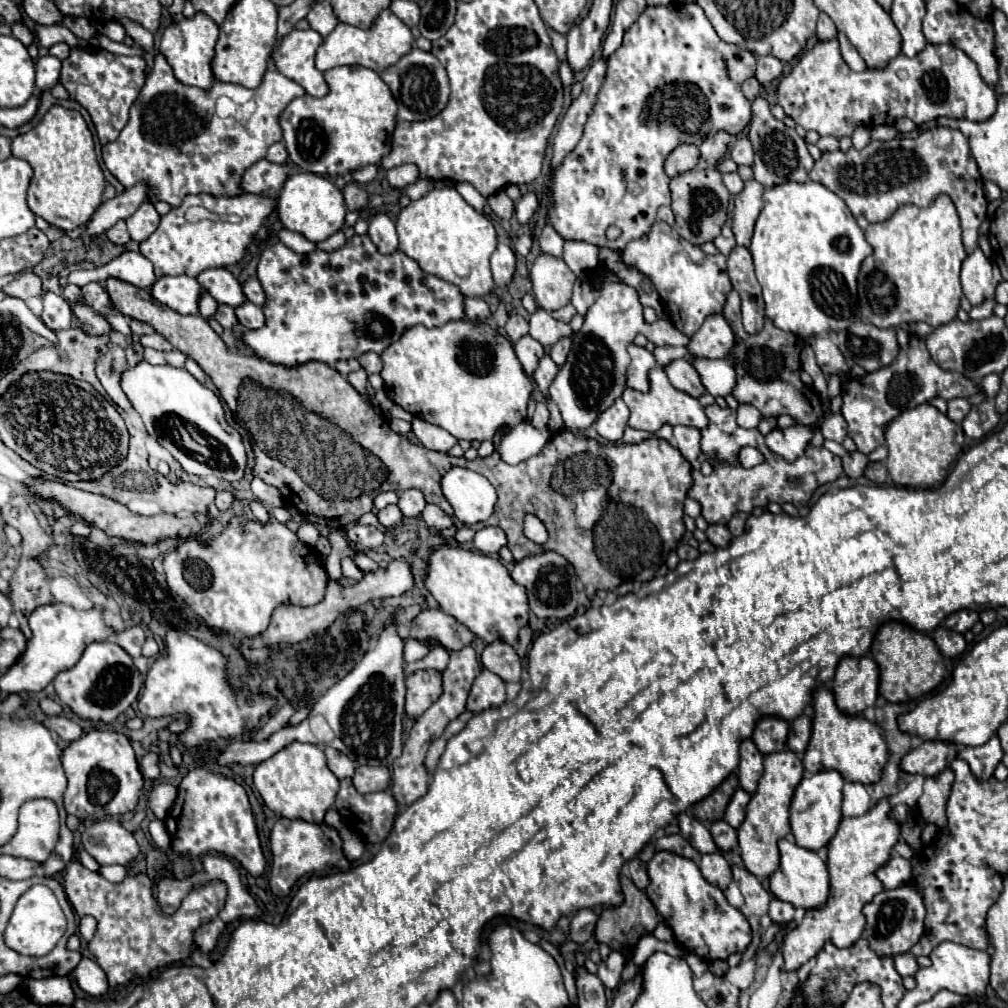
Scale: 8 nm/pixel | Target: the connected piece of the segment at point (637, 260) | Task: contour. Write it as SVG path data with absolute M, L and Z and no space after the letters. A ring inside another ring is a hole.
M655 222L645 236L629 242L621 252L621 260L627 266L637 268L653 282L661 300L665 302L667 316L671 318L673 326L687 336L693 336L707 316L721 312L725 298L731 292L727 258L723 254L707 258L699 246L683 240L667 222Z

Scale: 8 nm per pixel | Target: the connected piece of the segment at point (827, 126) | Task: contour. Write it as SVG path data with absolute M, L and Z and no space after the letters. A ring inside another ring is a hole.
M829 40L829 42L817 42L813 50L803 54L793 66L791 74L787 74L777 88L777 102L785 110L789 118L795 120L795 124L803 126L805 130L815 130L819 136L835 136L837 140L843 136L851 136L857 126L867 126L871 128L871 122L875 126L881 124L893 124L897 118L911 118L917 126L927 124L939 116L949 116L953 118L951 104L955 100L965 102L965 120L975 120L983 122L995 114L997 108L997 94L995 90L981 78L977 64L963 52L957 50L953 44L927 44L917 56L907 58L907 56L897 56L893 58L885 70L865 70L865 72L853 72L845 64L839 52L839 42Z

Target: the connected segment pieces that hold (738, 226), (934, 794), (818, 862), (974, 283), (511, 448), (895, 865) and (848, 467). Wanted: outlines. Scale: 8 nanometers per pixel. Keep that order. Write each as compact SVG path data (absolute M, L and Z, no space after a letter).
M755 180L745 182L745 188L735 198L733 208L733 234L739 246L749 248L755 220L763 208L763 186Z
M945 768L937 776L925 778L925 792L917 802L925 822L935 824L937 828L947 826L945 806L947 806L949 794L951 794L951 786L953 786L953 772L949 768Z
M779 840L779 852L781 852L781 866L779 870L769 878L769 892L783 902L793 904L795 908L803 910L815 910L825 906L829 898L829 874L825 862L811 850L799 848L797 844L789 840Z
M981 248L963 260L961 288L971 304L981 304L993 297L995 286L992 283L992 268L992 262L985 258Z
M521 422L501 438L501 444L497 444L497 448L507 464L519 464L521 460L527 460L541 452L549 438L551 438L549 430L541 432L533 428L529 422Z
M893 854L887 866L877 870L877 878L883 882L885 890L899 888L911 880L911 862L901 858L899 854Z
M847 452L845 456L843 456L843 470L845 470L845 474L849 476L849 478L859 478L859 476L863 476L863 470L865 470L865 466L867 466L867 456L865 454L861 454L861 452Z

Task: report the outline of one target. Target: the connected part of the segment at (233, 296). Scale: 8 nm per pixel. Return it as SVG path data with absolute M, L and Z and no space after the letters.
M211 268L205 270L197 276L197 280L203 284L203 288L219 302L219 304L227 304L227 306L241 306L241 302L245 302L245 294L241 290L241 284L237 282L237 278L225 270L225 268Z

